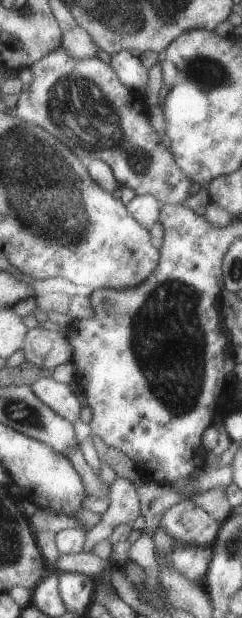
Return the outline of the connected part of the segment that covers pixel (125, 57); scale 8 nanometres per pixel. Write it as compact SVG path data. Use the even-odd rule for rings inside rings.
M122 51L112 56L110 64L116 69L118 76L133 91L143 95L148 88L149 68L142 62L141 57L130 54L129 51Z

